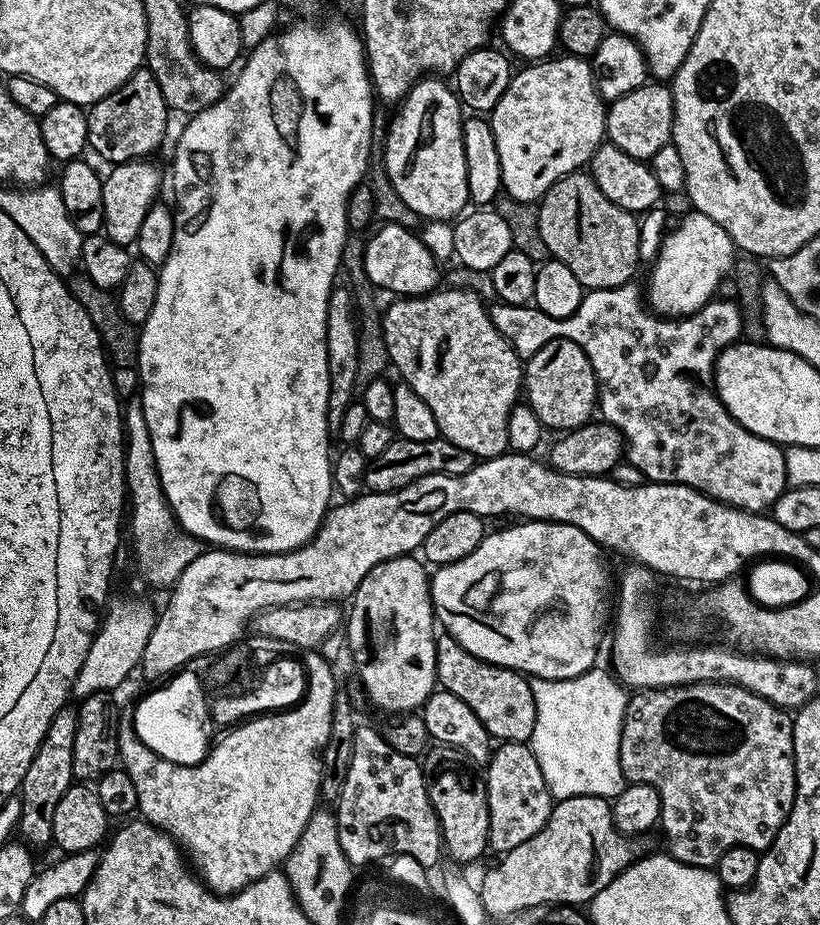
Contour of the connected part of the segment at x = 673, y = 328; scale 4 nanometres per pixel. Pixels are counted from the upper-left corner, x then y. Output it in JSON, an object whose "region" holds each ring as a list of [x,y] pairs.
{"region":[[[631,282],[614,289],[585,291],[578,310],[574,310],[574,314],[570,314],[561,320],[553,316],[548,316],[545,312],[541,312],[539,308],[529,306],[528,304],[505,304],[503,302],[496,302],[488,308],[488,313],[498,330],[498,334],[502,334],[502,338],[506,338],[506,342],[510,342],[512,349],[521,358],[533,356],[543,344],[551,340],[569,340],[578,346],[582,346],[586,358],[590,358],[592,369],[596,375],[599,415],[604,415],[601,417],[607,423],[613,424],[619,430],[621,436],[624,437],[627,463],[632,464],[638,470],[642,470],[645,481],[653,484],[685,484],[691,488],[697,488],[699,492],[706,493],[710,498],[721,500],[723,504],[728,504],[732,508],[740,508],[744,512],[767,513],[772,505],[776,503],[778,497],[784,493],[784,489],[789,487],[784,448],[781,445],[775,444],[772,440],[763,440],[761,436],[755,436],[753,432],[741,426],[724,409],[724,404],[721,402],[719,394],[716,393],[716,360],[720,356],[720,351],[728,348],[731,344],[737,343],[741,339],[744,331],[744,313],[740,311],[739,303],[732,298],[729,298],[729,300],[713,298],[708,301],[706,306],[699,308],[692,316],[669,318],[649,309],[645,297],[642,295],[641,285],[639,288],[637,284],[636,282]]]}

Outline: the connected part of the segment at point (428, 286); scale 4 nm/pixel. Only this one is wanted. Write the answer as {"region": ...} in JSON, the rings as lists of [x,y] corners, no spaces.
{"region":[[[384,224],[368,240],[364,248],[364,272],[367,283],[377,289],[396,292],[397,297],[427,296],[437,291],[442,280],[442,268],[438,260],[423,244],[414,231],[407,232],[400,224]]]}

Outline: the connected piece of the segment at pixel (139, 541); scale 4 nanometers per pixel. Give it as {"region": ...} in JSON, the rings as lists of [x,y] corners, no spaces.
{"region":[[[138,394],[132,395],[129,402],[127,400],[125,403],[122,419],[125,425],[124,479],[130,507],[128,523],[130,522],[130,532],[138,570],[150,585],[168,590],[176,584],[178,577],[181,576],[186,566],[194,558],[200,557],[204,551],[207,551],[208,546],[203,540],[190,535],[184,528],[181,528],[168,505],[168,500],[161,488],[160,475],[157,472],[157,460],[154,456],[153,442],[150,440],[150,430],[146,425],[145,410]]]}

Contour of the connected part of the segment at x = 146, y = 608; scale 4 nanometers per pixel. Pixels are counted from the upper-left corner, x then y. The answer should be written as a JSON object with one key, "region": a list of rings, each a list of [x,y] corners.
{"region":[[[128,596],[125,600],[111,601],[107,609],[108,617],[103,617],[96,637],[92,640],[90,650],[82,662],[82,670],[78,670],[78,678],[72,687],[72,696],[83,698],[93,696],[95,692],[111,693],[132,671],[141,667],[146,642],[156,624],[157,613],[144,600],[135,600]]]}

